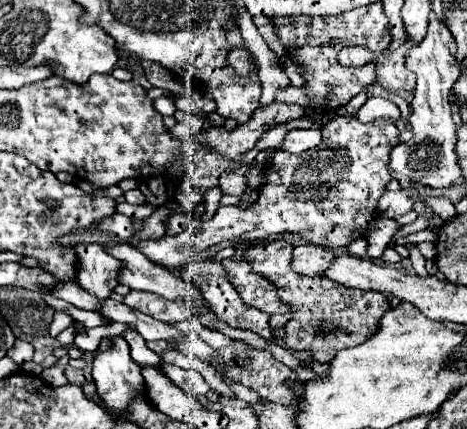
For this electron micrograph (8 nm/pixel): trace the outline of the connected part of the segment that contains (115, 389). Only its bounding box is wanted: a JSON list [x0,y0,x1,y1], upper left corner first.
[93,335,145,411]

